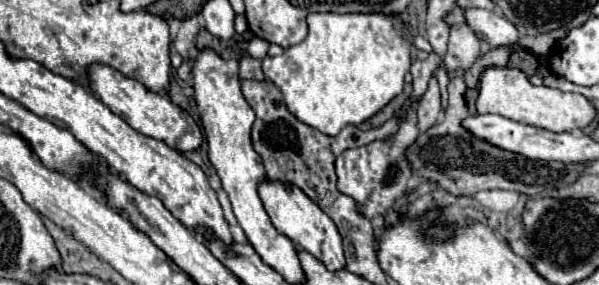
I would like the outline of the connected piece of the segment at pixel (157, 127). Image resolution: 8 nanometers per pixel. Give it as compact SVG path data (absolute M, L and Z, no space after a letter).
M91 66L89 72L89 88L95 96L99 96L105 106L109 106L109 110L113 110L117 116L125 118L125 122L129 122L129 126L133 126L137 132L161 140L167 146L177 148L181 154L183 152L193 152L201 148L203 142L203 134L197 126L197 122L183 112L179 106L175 106L165 94L153 94L149 92L141 82L125 78L123 74L117 74L117 70L109 68L109 66Z

